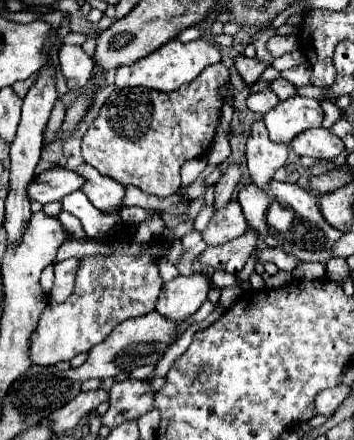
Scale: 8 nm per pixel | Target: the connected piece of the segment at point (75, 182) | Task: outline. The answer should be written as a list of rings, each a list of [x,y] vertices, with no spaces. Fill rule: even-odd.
[[[55,167],[51,171],[39,173],[39,177],[31,181],[27,195],[29,199],[35,199],[41,205],[47,205],[51,201],[63,199],[65,195],[81,189],[83,185],[85,185],[85,179],[79,173]]]

